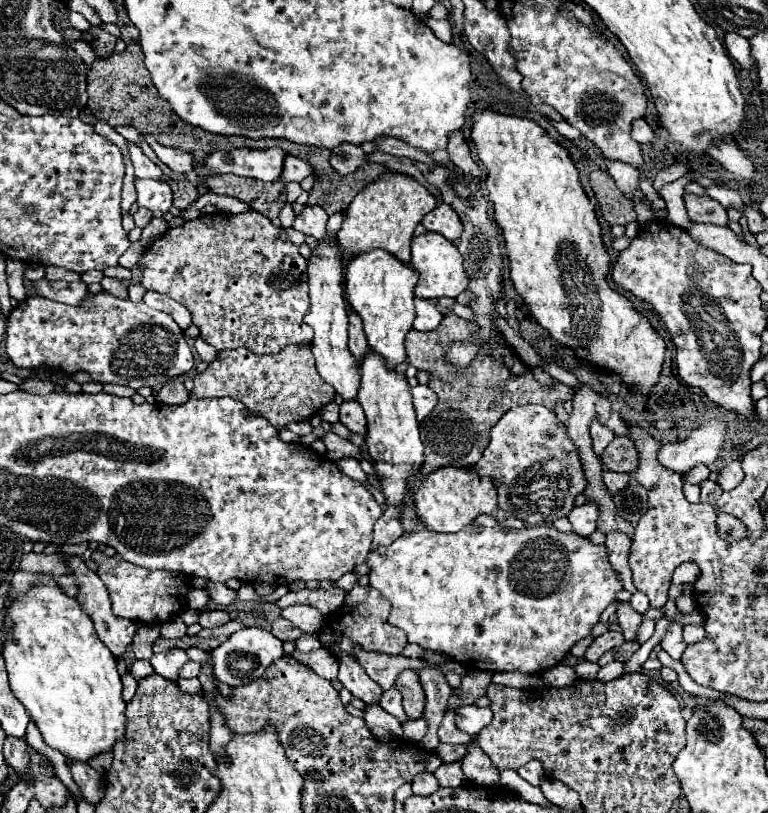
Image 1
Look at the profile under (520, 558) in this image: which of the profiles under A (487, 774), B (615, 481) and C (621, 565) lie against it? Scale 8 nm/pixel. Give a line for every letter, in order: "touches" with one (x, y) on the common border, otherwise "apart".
A: apart
B: apart
C: touches (613, 567)

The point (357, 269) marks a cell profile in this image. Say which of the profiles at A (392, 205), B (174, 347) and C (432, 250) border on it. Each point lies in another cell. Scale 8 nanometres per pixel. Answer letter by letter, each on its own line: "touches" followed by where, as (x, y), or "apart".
A: touches (382, 249)
B: apart
C: touches (417, 278)

